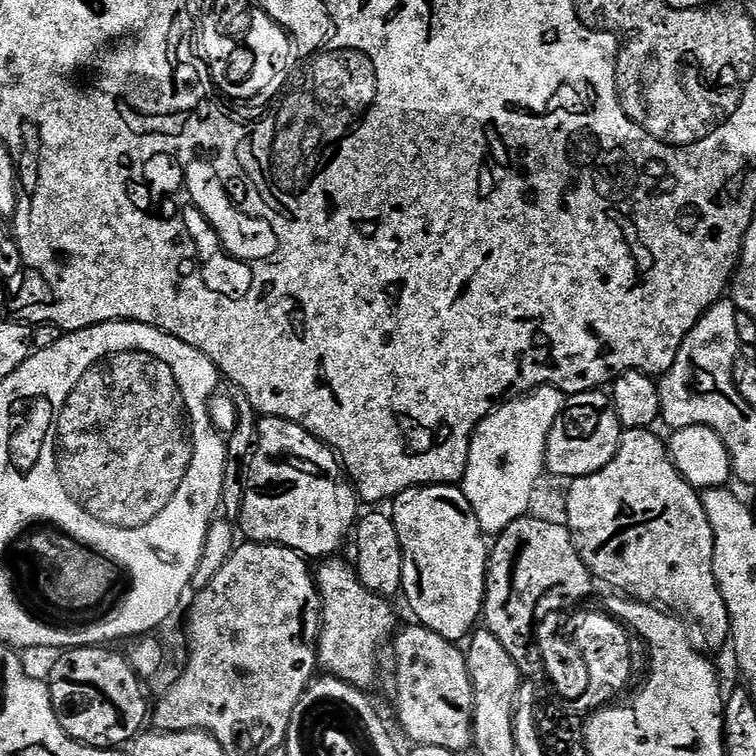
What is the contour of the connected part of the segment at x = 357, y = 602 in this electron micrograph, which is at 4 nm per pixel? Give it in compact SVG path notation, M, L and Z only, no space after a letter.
M328 558L315 573L316 587L320 590L322 619L320 643L316 646L319 667L329 677L336 677L358 689L368 690L376 680L380 668L380 647L397 631L396 612L391 599L366 590L356 569L341 558Z

